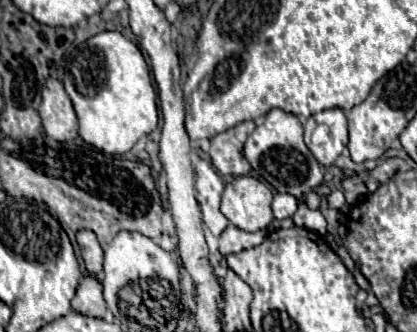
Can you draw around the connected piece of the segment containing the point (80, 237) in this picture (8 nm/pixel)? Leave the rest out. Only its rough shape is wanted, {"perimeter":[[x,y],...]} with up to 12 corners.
{"perimeter":[[94,232],[76,234],[90,276],[102,274],[104,252]]}

